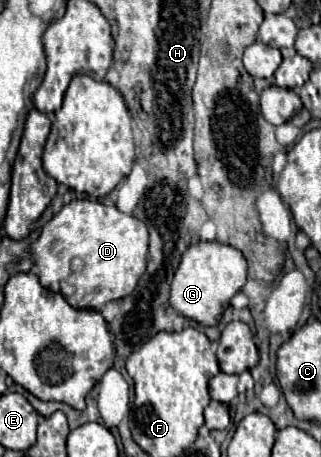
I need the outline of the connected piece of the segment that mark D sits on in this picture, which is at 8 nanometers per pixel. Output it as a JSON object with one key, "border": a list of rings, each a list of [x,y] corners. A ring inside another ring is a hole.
{"border":[[[86,198],[72,200],[42,228],[38,240],[30,246],[30,256],[44,288],[58,292],[58,284],[66,280],[76,286],[76,292],[66,298],[70,306],[100,312],[106,302],[134,292],[146,270],[148,228],[134,216],[122,214],[116,206]],[[74,260],[82,262],[82,270],[74,270]]]}

